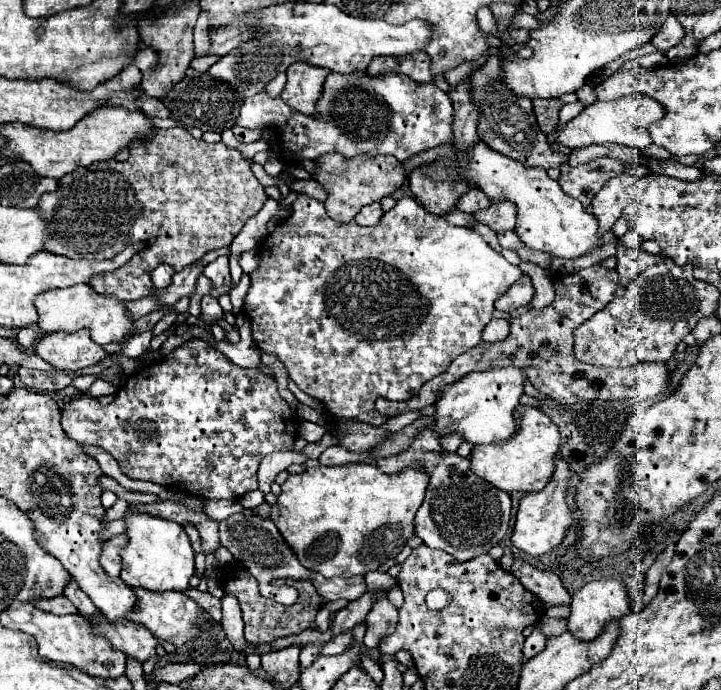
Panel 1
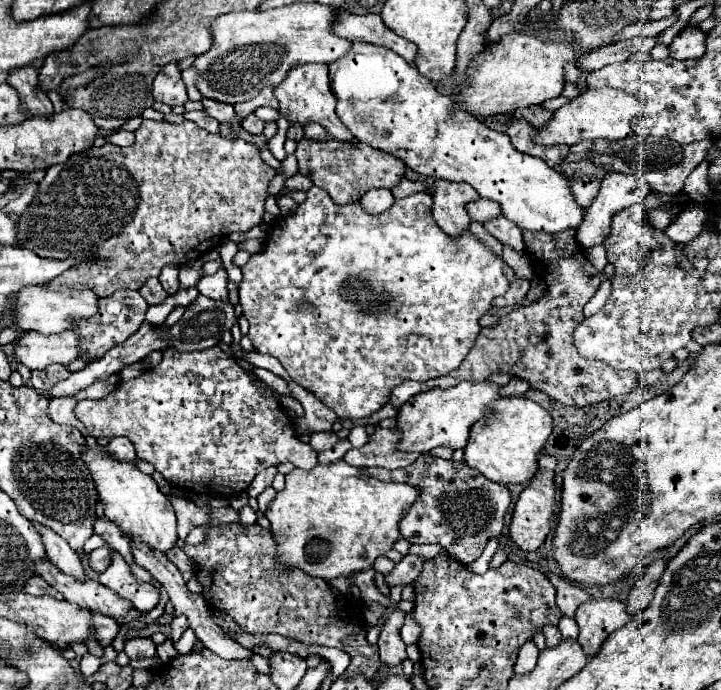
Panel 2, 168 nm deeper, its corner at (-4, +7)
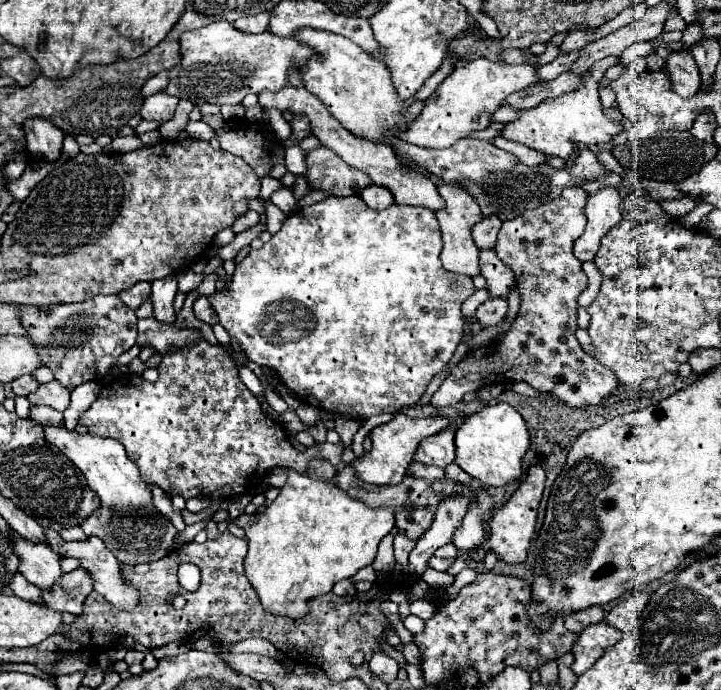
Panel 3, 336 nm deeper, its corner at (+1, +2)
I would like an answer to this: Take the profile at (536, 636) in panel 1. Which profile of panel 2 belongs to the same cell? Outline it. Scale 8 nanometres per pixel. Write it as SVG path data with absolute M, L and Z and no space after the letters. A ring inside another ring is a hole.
M526 642L518 652L518 662L514 666L514 674L526 674L532 672L538 660L538 648L534 642Z

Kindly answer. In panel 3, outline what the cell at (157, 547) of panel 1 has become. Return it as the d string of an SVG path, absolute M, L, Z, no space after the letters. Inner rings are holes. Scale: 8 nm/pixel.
M45 425L45 437L49 443L57 445L67 457L83 471L89 487L97 493L103 507L129 507L129 509L153 509L151 487L145 485L137 465L127 457L125 447L117 439L97 437L97 435L79 435L75 431L67 431L65 427Z

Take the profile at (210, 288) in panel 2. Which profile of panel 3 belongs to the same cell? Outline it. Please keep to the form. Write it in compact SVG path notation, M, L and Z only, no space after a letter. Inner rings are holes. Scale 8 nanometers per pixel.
M203 295L203 297L199 297L199 299L195 301L193 311L195 311L195 317L197 317L197 319L201 319L201 321L205 321L205 323L209 323L209 325L215 325L215 323L217 323L217 313L213 311L211 301L209 301L207 295Z

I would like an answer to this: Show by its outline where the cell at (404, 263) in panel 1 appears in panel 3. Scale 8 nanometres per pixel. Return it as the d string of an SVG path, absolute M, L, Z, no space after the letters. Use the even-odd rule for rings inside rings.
M357 195L341 197L341 199L327 197L311 207L305 207L303 211L299 209L293 215L289 215L283 227L271 237L271 241L267 241L261 249L251 251L235 267L229 291L227 293L217 291L215 295L211 295L213 309L217 311L219 323L227 329L227 333L239 341L245 355L257 365L265 365L273 369L281 377L281 381L287 385L287 389L295 397L301 397L303 403L325 409L325 411L333 411L339 415L347 415L353 419L367 419L379 413L393 413L395 409L417 403L419 397L425 393L427 385L431 383L431 379L449 365L463 337L461 303L477 291L469 275L457 275L457 273L443 269L439 261L441 235L437 233L437 227L439 227L437 217L427 207L411 207L411 205L393 203L391 207L383 211L373 211Z

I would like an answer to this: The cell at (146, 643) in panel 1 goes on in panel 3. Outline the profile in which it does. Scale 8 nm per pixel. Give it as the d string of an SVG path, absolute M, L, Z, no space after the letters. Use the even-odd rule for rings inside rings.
M13 533L13 545L21 561L19 573L23 573L25 579L39 589L53 589L53 581L59 581L63 577L57 553L53 553L49 545L29 545L29 541L17 537L17 533Z

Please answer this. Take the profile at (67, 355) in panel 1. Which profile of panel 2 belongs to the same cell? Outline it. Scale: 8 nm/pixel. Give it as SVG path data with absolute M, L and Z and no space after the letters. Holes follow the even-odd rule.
M24 332L14 346L14 360L30 370L44 370L50 364L70 364L76 358L78 358L78 336L74 332L62 332L50 336L38 332Z

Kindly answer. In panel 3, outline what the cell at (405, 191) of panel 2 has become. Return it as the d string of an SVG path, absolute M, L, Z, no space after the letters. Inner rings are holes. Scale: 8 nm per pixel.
M301 71L297 73L291 73L289 75L289 85L277 93L261 93L259 95L259 103L263 109L277 109L277 111L289 111L293 115L303 115L309 119L309 125L311 125L311 133L327 147L331 149L333 153L337 153L345 163L349 163L351 167L367 173L375 185L381 185L381 187L387 187L393 197L395 197L395 203L405 203L405 205L423 205L427 209L441 209L441 205L445 201L441 201L439 193L437 193L437 187L433 185L433 181L429 177L425 177L423 173L417 173L413 169L407 169L401 159L393 153L393 149L389 149L389 145L377 145L373 141L359 141L359 137L353 137L341 123L335 121L335 117L329 115L327 107L323 105L323 101L313 95L305 85L303 85L303 79L301 79Z

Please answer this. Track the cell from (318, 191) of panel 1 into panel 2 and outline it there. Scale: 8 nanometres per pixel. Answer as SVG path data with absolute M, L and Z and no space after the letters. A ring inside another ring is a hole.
M294 174L294 176L290 176L290 178L284 182L284 186L286 186L290 192L294 192L294 190L308 190L308 188L312 186L312 180L306 178L306 176L302 176L302 174Z

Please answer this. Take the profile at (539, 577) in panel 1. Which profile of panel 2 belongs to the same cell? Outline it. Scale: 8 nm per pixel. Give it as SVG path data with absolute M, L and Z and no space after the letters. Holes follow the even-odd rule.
M548 574L548 580L552 582L552 586L556 588L558 592L558 608L560 612L564 612L564 616L568 618L574 618L574 612L578 610L580 604L584 604L586 600L592 600L590 594L570 582L566 582L564 578L560 578L558 574Z

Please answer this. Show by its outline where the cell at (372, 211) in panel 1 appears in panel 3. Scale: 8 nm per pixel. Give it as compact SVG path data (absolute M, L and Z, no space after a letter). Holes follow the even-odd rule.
M371 185L371 187L363 189L363 191L359 193L359 197L361 197L369 207L373 207L375 211L381 211L381 209L385 209L385 207L389 207L389 205L393 203L393 195L389 193L389 189L381 189L381 187L377 187L377 185Z

